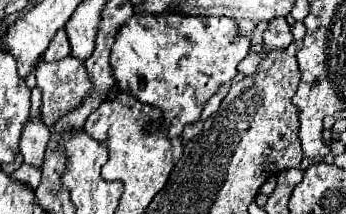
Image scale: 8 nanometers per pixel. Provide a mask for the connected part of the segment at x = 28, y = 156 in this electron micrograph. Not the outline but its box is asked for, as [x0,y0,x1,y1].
[21,118,49,168]

